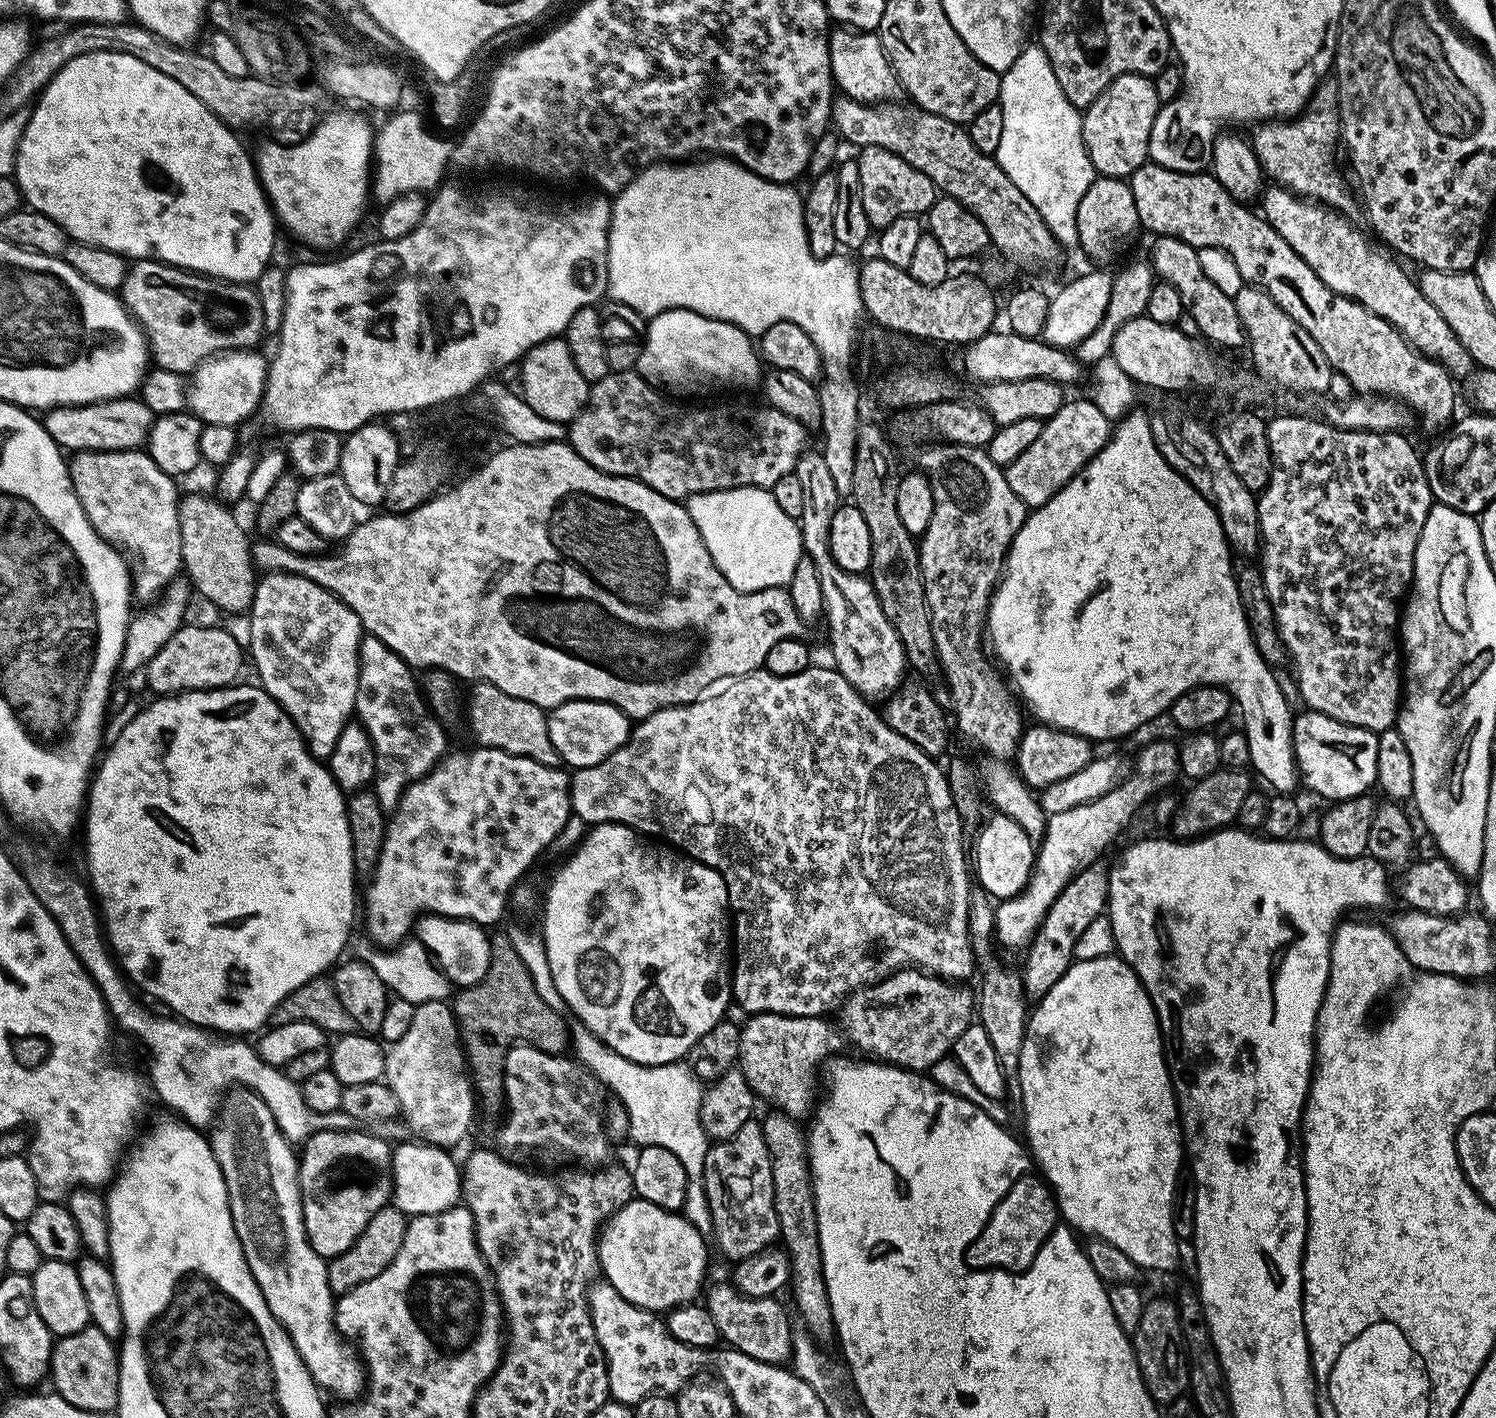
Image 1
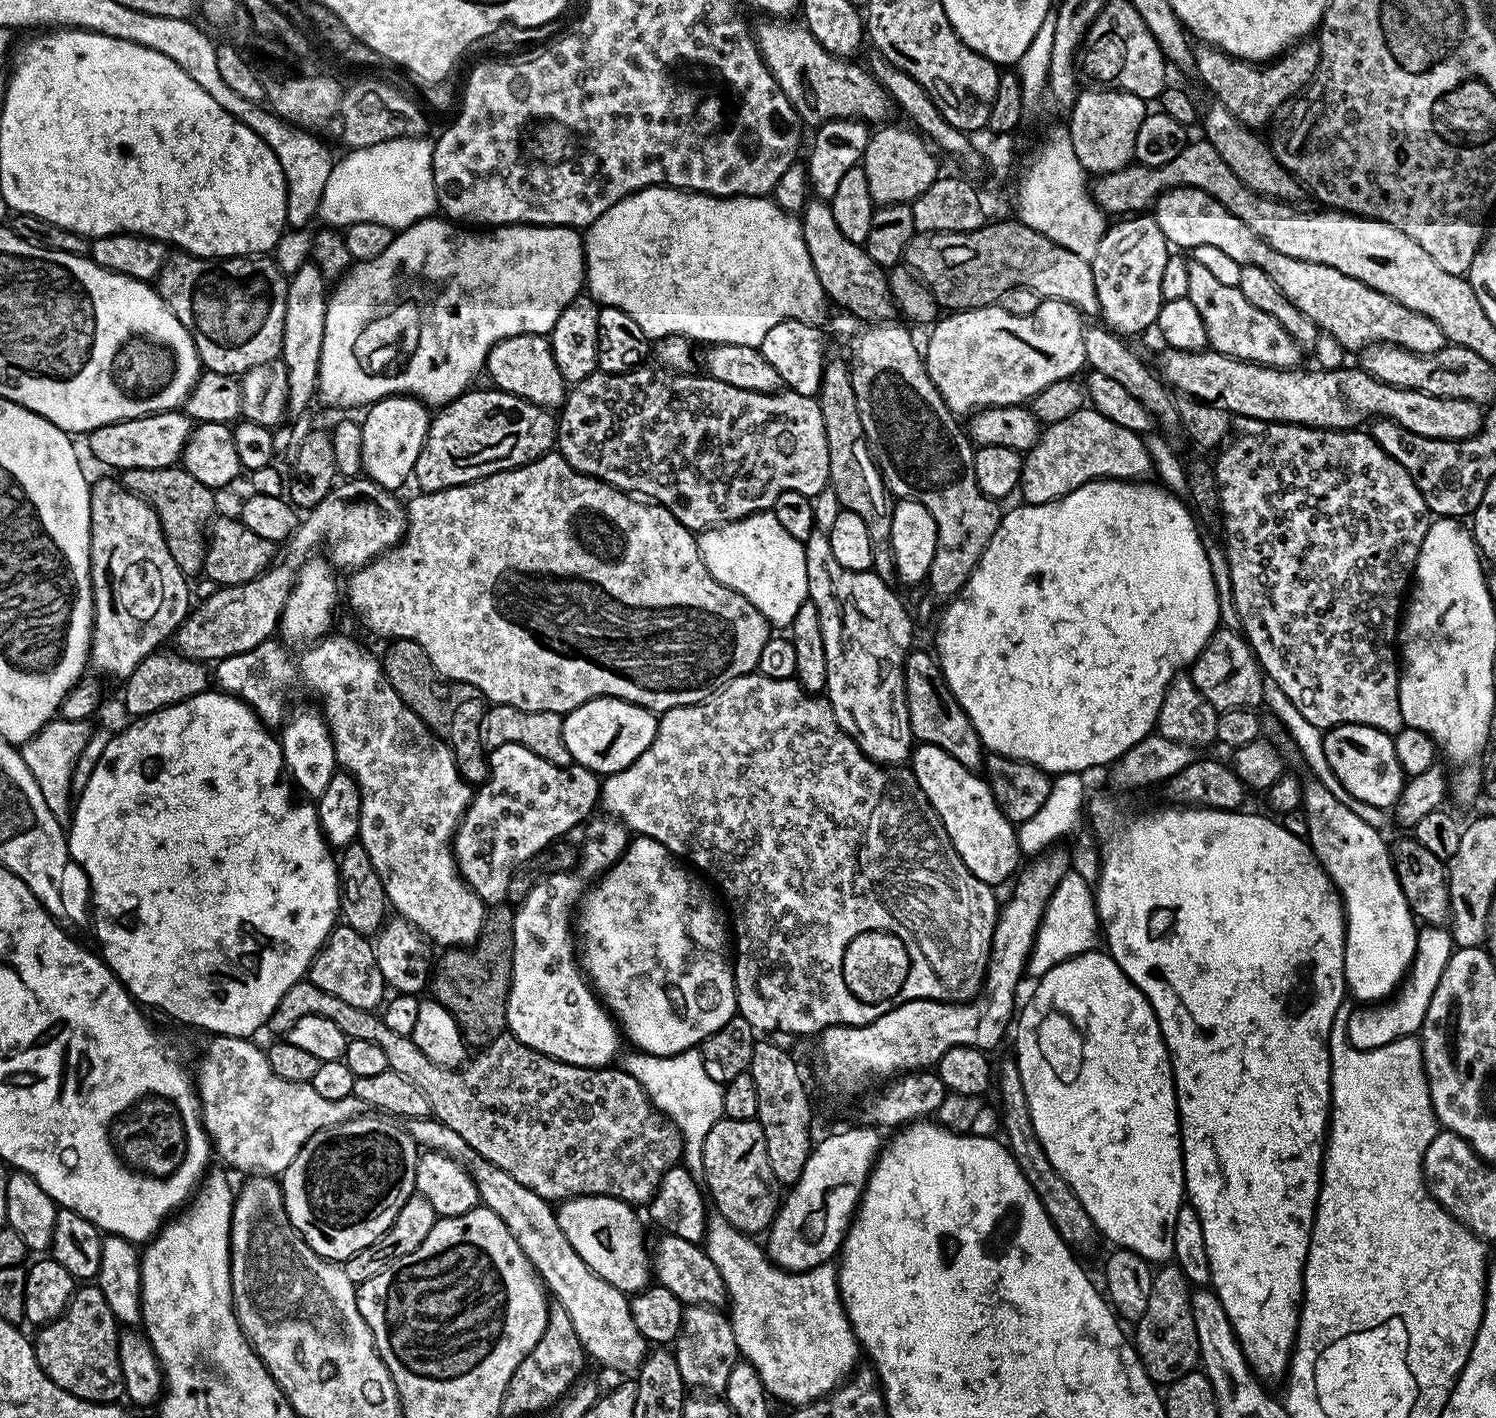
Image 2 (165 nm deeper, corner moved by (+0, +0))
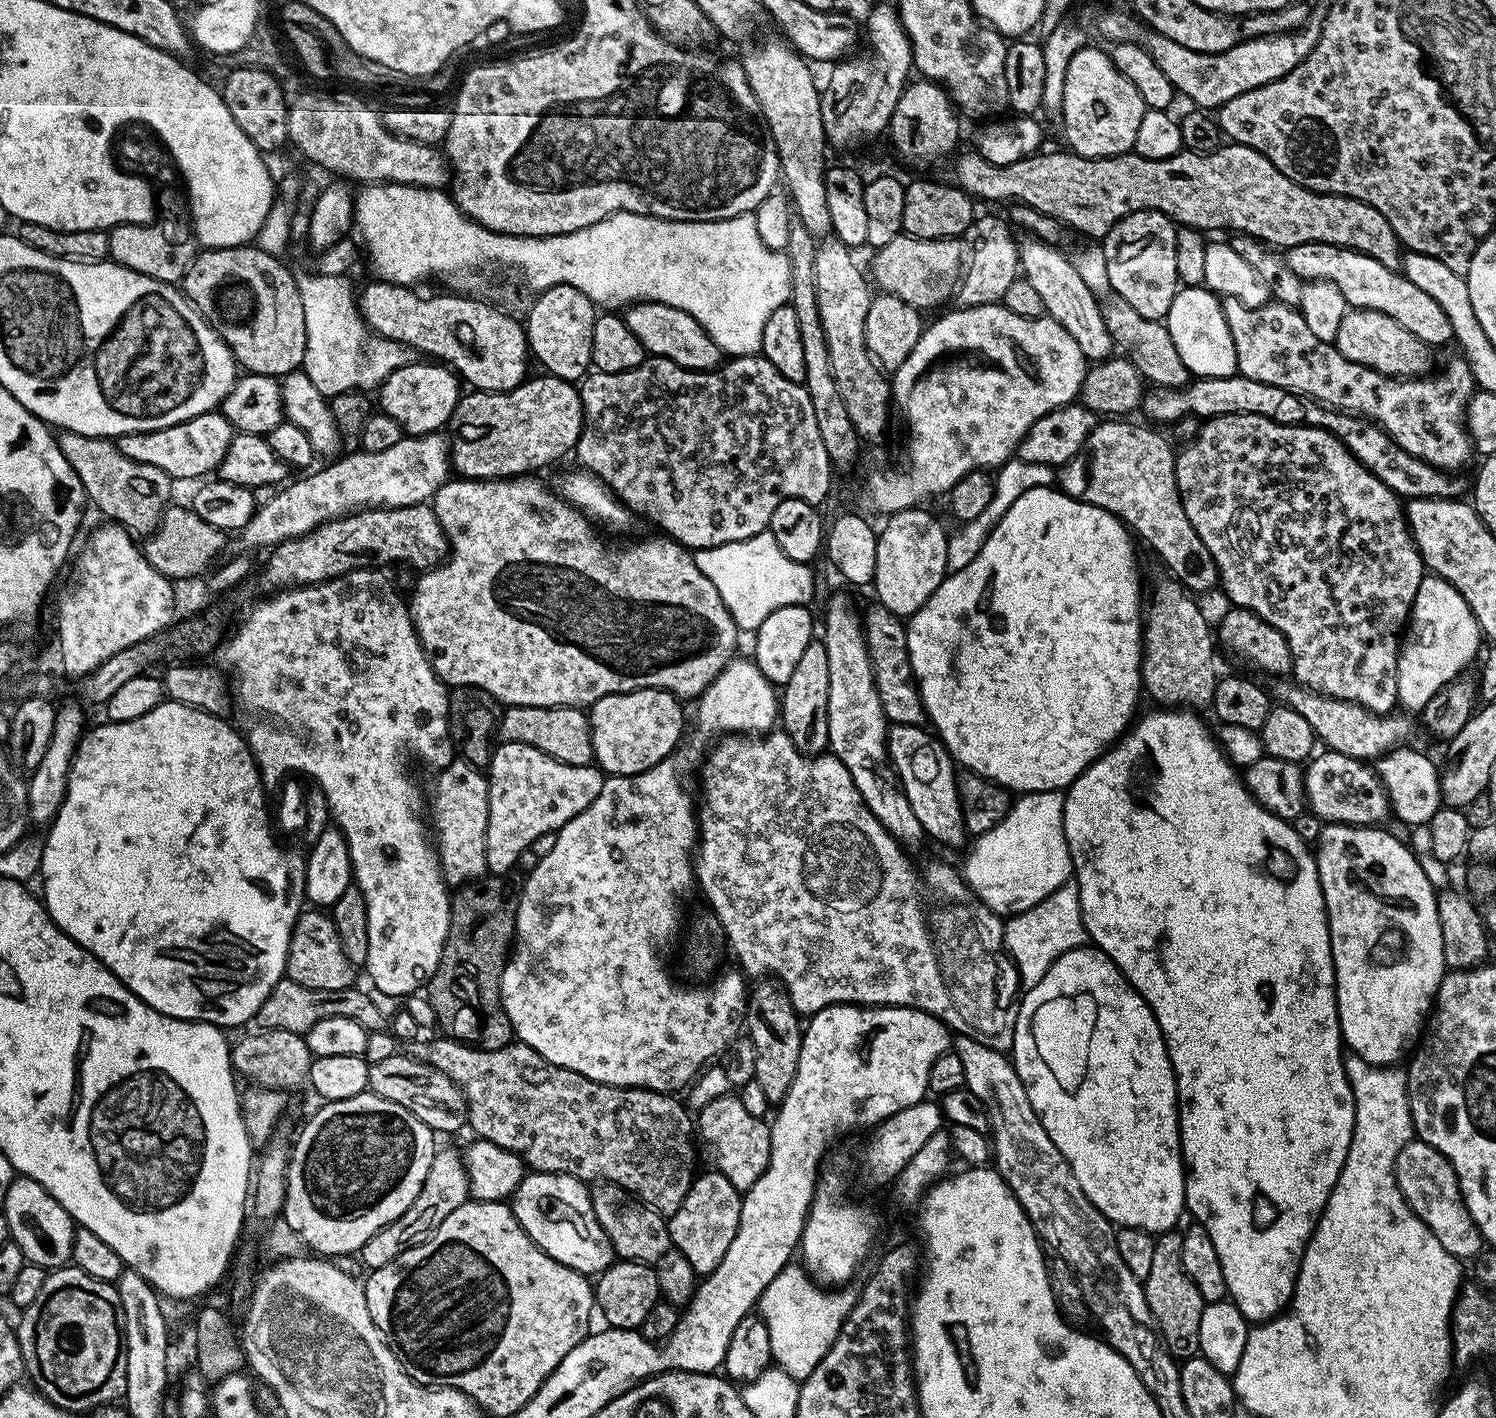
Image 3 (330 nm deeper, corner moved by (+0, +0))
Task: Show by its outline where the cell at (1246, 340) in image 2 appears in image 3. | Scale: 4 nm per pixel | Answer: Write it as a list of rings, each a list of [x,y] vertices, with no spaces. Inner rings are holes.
[[[1223,298],[1222,303],[1226,325],[1230,328],[1234,342],[1234,353],[1237,354],[1236,371],[1239,375],[1291,392],[1299,392],[1301,396],[1335,408],[1337,412],[1350,412],[1353,416],[1373,420],[1395,444],[1406,450],[1406,454],[1425,460],[1435,468],[1460,470],[1460,467],[1474,456],[1472,437],[1469,436],[1466,427],[1466,413],[1468,403],[1472,400],[1472,394],[1477,391],[1477,387],[1470,374],[1470,366],[1463,356],[1453,354],[1441,368],[1439,365],[1435,371],[1426,376],[1411,378],[1387,376],[1370,366],[1350,362],[1337,350],[1335,343],[1327,344],[1314,338],[1313,331],[1306,326],[1306,318],[1302,318],[1302,314],[1291,304],[1269,302],[1251,308],[1242,306],[1238,298]]]

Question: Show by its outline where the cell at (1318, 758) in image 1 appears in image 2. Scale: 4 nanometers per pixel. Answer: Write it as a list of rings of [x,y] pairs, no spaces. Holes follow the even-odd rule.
[[[1339,724],[1336,728],[1327,729],[1323,739],[1326,761],[1340,788],[1350,790],[1354,798],[1370,806],[1388,810],[1395,805],[1404,789],[1406,777],[1402,766],[1398,766],[1398,756],[1394,754],[1394,742],[1389,733],[1370,726]]]

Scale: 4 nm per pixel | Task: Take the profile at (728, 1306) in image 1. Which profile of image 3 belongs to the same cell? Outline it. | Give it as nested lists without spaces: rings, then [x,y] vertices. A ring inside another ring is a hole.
[[[600,1182],[591,1189],[591,1193],[594,1214],[602,1230],[606,1230],[612,1243],[612,1251],[619,1259],[639,1260],[641,1264],[655,1265],[672,1248],[667,1219],[659,1216],[648,1205],[640,1203],[631,1192],[616,1184]]]

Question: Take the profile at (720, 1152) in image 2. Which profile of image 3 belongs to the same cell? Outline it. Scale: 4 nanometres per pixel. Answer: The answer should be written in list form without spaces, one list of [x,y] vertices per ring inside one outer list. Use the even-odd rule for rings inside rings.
[[[739,1095],[714,1098],[714,1102],[699,1109],[698,1132],[712,1143],[712,1148],[716,1151],[715,1167],[726,1174],[730,1182],[734,1182],[740,1193],[747,1192],[750,1186],[754,1186],[754,1182],[758,1182],[758,1178],[762,1178],[770,1162],[770,1124],[767,1119],[759,1120],[754,1118],[754,1114],[748,1113],[746,1106],[742,1106]]]

